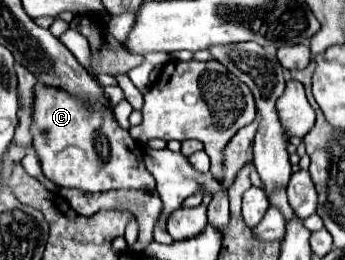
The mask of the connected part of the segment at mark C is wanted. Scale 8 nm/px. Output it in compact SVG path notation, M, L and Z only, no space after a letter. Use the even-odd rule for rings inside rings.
M36 84L34 88L34 104L32 104L32 126L30 126L34 148L42 164L42 172L48 180L52 180L60 188L80 188L84 192L104 192L116 188L142 188L154 190L156 180L146 170L142 162L142 144L136 142L130 132L122 130L112 114L112 108L96 106L90 110L82 98L54 86Z

